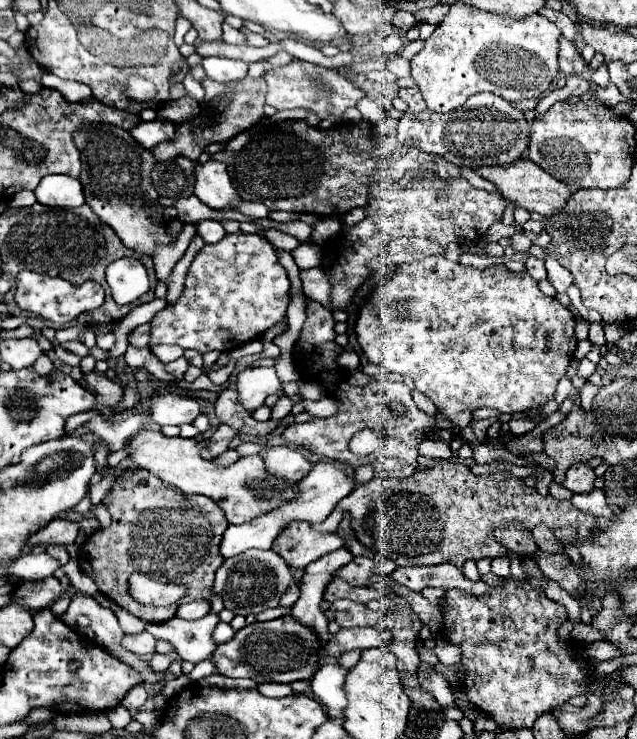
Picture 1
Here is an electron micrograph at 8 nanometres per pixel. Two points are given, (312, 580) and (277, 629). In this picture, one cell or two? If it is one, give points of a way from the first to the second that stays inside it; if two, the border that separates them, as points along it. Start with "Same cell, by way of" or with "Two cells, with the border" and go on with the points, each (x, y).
Two cells, with the border (290, 613), (295, 620), (315, 630), (319, 638), (325, 642)

